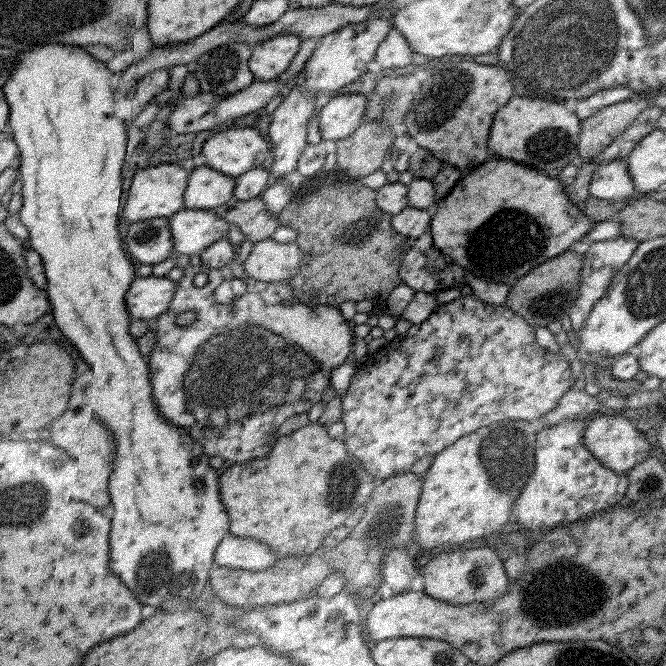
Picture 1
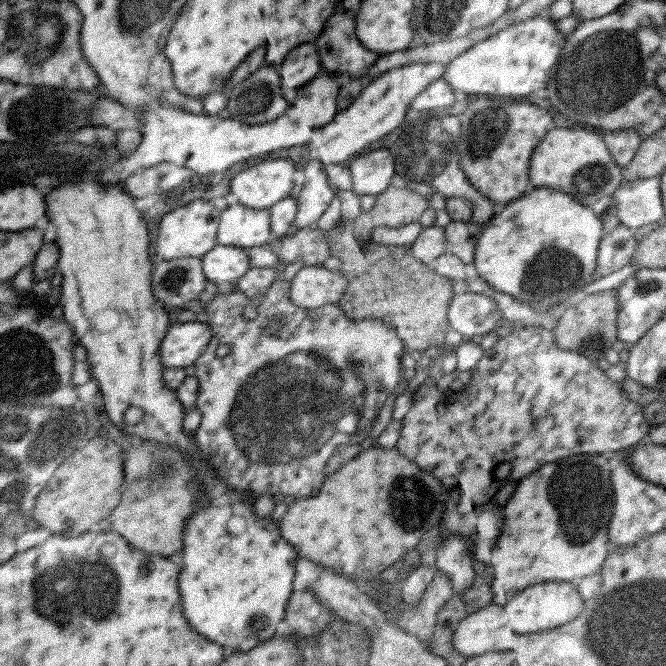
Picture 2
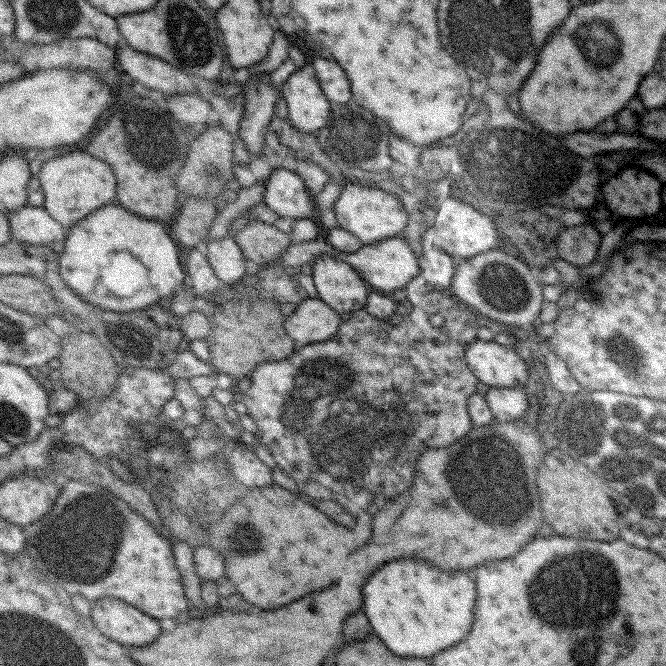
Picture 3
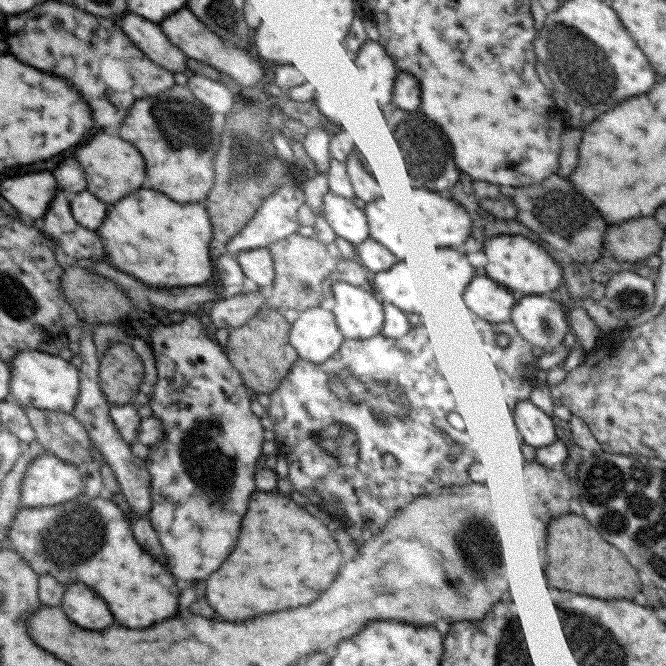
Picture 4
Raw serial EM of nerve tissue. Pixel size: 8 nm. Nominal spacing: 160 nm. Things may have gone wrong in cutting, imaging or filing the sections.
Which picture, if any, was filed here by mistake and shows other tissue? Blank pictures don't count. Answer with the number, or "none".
none

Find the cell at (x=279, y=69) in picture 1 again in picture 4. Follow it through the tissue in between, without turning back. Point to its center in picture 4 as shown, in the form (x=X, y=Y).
(x=375, y=77)

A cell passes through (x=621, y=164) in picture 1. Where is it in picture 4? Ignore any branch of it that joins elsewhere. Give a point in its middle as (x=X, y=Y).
(x=89, y=212)

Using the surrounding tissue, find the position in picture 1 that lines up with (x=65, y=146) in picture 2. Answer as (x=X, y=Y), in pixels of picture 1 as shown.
(x=44, y=50)

